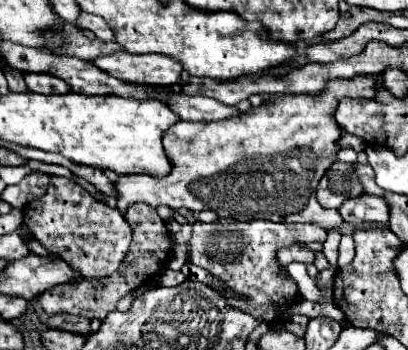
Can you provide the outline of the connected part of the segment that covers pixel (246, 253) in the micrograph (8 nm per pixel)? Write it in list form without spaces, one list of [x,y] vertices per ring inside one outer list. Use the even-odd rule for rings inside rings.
[[[219,218],[211,224],[195,222],[189,246],[187,260],[191,264],[201,266],[219,280],[219,294],[227,300],[231,308],[243,310],[259,320],[263,320],[261,326],[257,326],[259,334],[265,334],[271,324],[285,320],[287,316],[279,310],[289,308],[293,304],[299,304],[303,298],[299,294],[299,286],[289,274],[283,270],[283,266],[277,262],[277,252],[281,248],[293,246],[295,242],[325,242],[327,232],[319,226],[303,224],[303,226],[283,226],[269,220],[235,220],[235,218]]]

